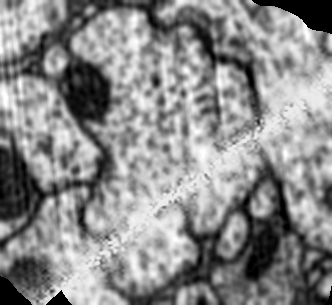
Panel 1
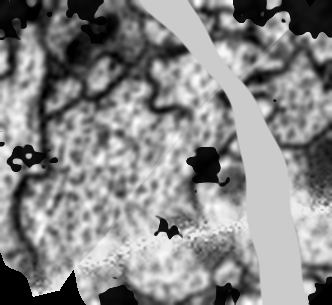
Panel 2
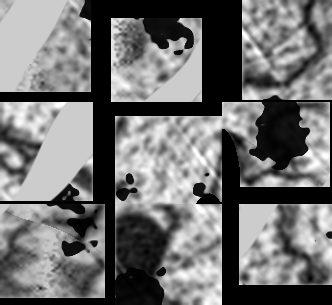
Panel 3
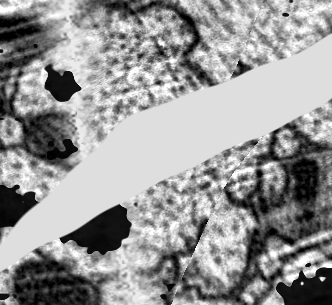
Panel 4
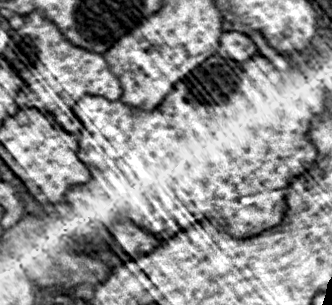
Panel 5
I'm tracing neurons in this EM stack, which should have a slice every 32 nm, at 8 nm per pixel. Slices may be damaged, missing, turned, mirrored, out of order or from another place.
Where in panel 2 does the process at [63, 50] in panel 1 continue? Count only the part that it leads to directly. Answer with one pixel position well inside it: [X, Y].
[225, 277]

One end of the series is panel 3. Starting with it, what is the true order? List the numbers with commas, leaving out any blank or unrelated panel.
3, 5, 1, 4, 2

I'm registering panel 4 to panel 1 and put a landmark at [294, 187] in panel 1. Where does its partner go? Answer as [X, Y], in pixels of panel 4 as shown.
[309, 123]

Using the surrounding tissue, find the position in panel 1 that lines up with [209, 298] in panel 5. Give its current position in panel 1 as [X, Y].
[331, 136]

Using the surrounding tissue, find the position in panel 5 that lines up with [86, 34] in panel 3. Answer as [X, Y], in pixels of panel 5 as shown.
[218, 173]

